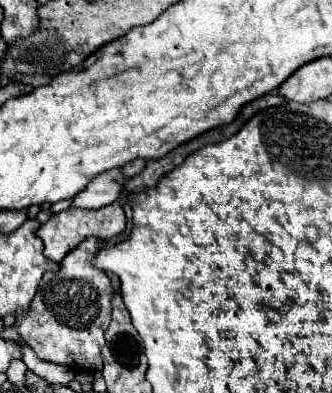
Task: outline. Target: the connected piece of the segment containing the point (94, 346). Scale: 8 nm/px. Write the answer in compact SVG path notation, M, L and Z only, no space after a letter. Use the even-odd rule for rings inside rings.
M88 237L64 257L58 273L46 273L40 281L36 297L30 303L30 309L16 317L16 331L42 361L86 371L102 369L100 351L106 343L104 331L110 325L114 291L108 275L92 267L96 241L96 237Z

